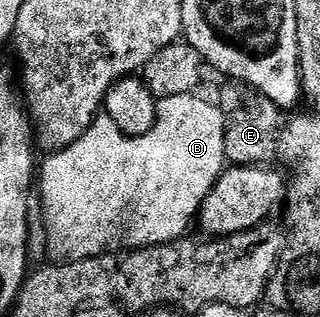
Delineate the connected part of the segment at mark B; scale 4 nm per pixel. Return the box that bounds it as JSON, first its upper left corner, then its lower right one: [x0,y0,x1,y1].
[40,94,228,261]

